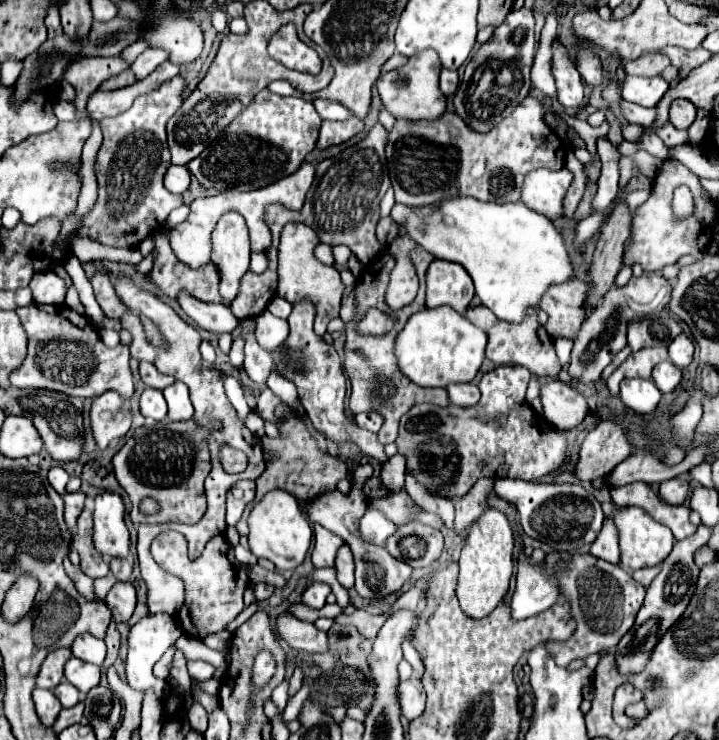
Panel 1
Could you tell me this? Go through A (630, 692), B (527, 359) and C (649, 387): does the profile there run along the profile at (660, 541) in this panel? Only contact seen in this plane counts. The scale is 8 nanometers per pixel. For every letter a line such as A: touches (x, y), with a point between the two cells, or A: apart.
A: apart
B: apart
C: apart

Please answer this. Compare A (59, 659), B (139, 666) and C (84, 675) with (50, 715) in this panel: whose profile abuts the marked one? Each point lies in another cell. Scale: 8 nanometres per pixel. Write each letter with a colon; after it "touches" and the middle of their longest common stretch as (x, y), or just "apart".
A: touches (44, 688)
B: apart
C: apart

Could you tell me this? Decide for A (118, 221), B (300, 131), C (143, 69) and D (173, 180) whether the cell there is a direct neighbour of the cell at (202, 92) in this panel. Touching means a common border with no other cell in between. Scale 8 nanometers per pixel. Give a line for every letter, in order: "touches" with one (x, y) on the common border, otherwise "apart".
A: touches (166, 133)
B: touches (228, 125)
C: apart
D: touches (178, 165)

